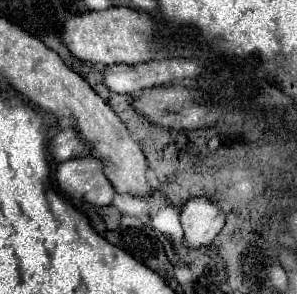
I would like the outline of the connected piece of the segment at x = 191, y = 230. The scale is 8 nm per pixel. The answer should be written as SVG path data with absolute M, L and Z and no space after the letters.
M193 197L181 211L185 241L191 247L209 245L225 225L225 213L207 197Z

